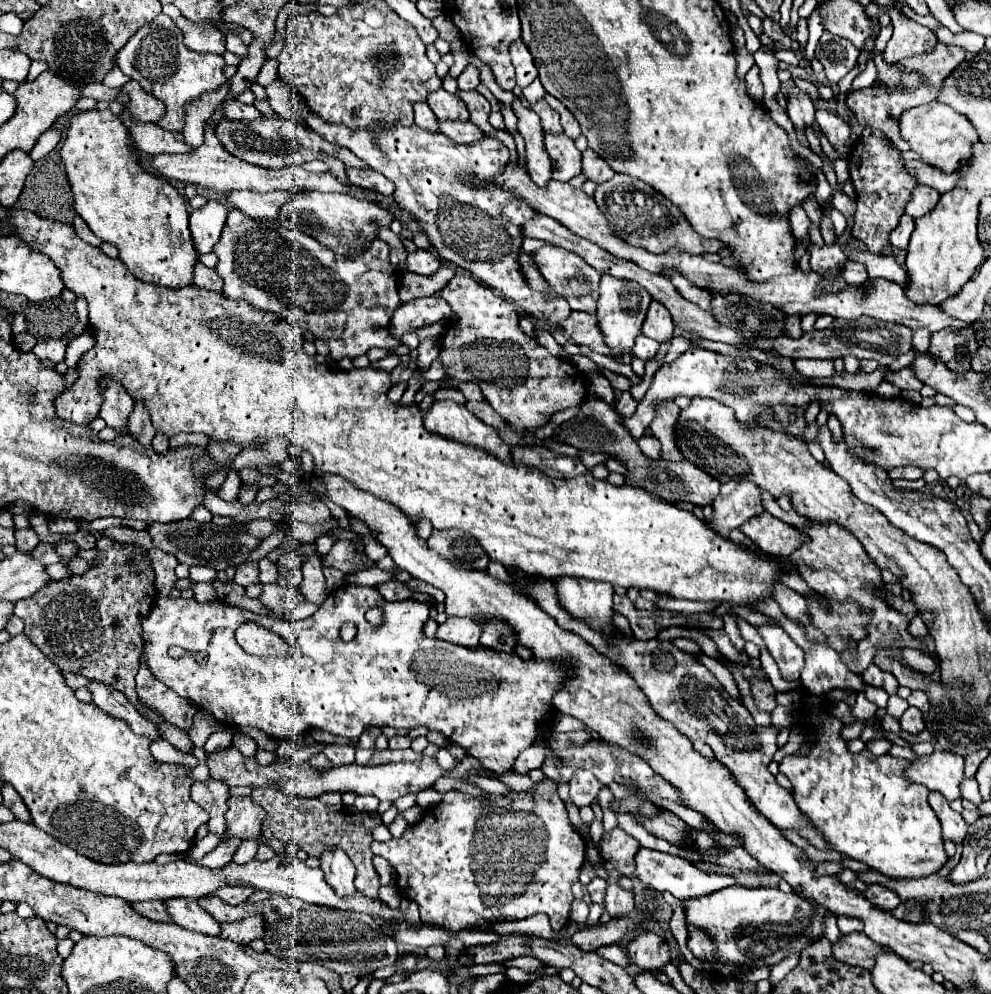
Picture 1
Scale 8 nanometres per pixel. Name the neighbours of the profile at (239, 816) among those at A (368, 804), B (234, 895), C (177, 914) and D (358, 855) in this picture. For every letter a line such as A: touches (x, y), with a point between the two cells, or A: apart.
A: apart
B: apart
C: apart
D: touches (264, 814)

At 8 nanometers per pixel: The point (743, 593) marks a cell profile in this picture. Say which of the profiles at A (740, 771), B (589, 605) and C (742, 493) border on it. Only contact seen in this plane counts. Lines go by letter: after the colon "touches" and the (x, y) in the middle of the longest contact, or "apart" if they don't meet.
A: touches (529, 573)
B: touches (584, 578)
C: touches (714, 531)

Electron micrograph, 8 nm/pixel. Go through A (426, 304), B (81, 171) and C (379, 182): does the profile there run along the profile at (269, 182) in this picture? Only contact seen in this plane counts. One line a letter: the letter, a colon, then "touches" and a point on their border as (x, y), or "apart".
A: apart
B: touches (162, 177)
C: touches (366, 188)

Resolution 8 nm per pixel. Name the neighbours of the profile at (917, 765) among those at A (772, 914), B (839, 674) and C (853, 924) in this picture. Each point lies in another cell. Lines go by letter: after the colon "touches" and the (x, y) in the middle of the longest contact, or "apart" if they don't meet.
A: apart
B: apart
C: apart

